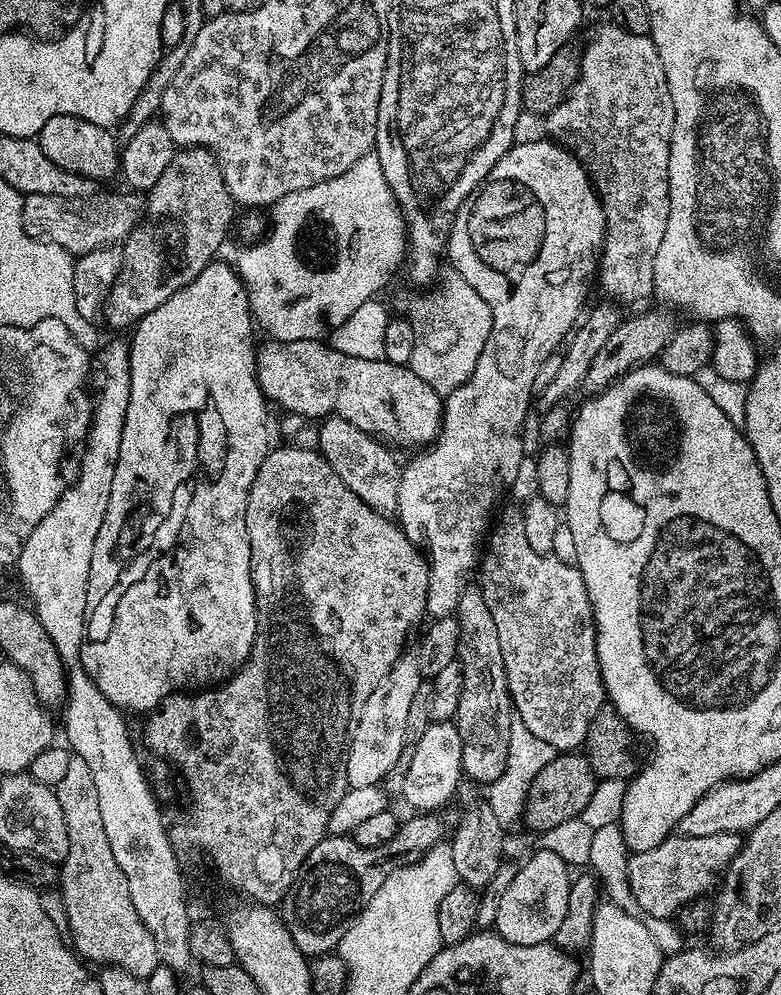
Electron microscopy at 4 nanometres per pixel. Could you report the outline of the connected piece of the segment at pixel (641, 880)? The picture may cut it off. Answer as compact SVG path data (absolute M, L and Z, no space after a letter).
M724 832L701 836L673 834L650 850L629 855L629 882L637 906L645 917L669 919L704 898L717 887L729 862L740 853L741 833Z

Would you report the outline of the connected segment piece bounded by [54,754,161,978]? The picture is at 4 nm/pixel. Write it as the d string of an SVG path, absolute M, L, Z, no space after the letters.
M72 754L66 774L54 791L58 806L62 806L66 834L70 834L70 850L58 868L58 889L65 900L66 932L71 947L85 961L96 963L96 966L121 968L141 978L154 974L161 963L158 946L154 946L154 934L150 934L146 922L142 922L134 908L130 886L126 886L126 874L122 874L122 866L118 866L114 850L106 838L102 809L98 807L98 790L94 787L90 766L86 766L80 756Z

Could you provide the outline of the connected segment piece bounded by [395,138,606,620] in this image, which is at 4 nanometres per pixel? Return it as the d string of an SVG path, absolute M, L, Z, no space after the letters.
M548 138L525 144L513 143L511 150L494 166L492 176L496 178L485 180L462 202L452 223L446 249L454 271L470 282L470 286L482 294L482 302L490 306L490 338L486 338L486 346L482 346L474 374L443 397L444 417L440 423L438 445L444 452L421 451L424 452L421 456L403 465L398 486L395 511L398 523L413 542L423 545L430 561L426 612L432 620L441 620L457 611L459 598L468 584L466 576L471 572L473 575L481 559L486 533L501 503L500 495L509 491L518 464L526 456L520 431L524 428L528 407L531 409L534 404L534 378L542 362L557 355L558 349L577 327L585 311L588 287L597 279L604 247L606 218L600 197L578 157L561 144Z

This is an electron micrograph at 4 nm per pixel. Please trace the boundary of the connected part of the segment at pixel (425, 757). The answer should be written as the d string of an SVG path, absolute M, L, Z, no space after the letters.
M429 723L426 734L417 742L414 758L410 762L410 770L406 770L406 782L402 799L417 813L432 814L440 808L456 792L460 778L464 774L462 762L462 739L459 738L455 723Z

